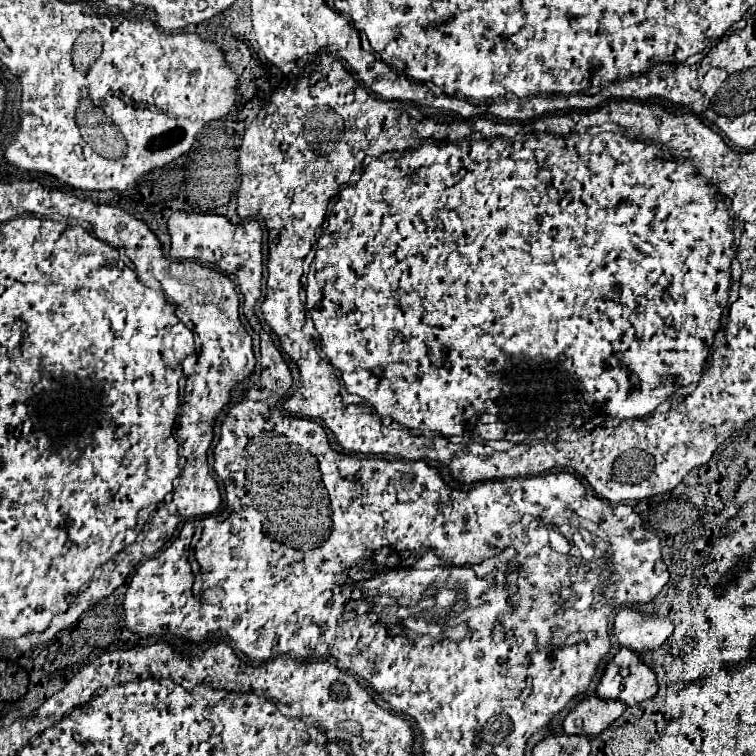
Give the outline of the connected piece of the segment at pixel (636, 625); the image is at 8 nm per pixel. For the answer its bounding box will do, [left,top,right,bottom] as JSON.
[613,609,673,655]

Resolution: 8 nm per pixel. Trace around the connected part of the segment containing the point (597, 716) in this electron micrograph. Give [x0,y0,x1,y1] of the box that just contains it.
[563,697,627,737]

